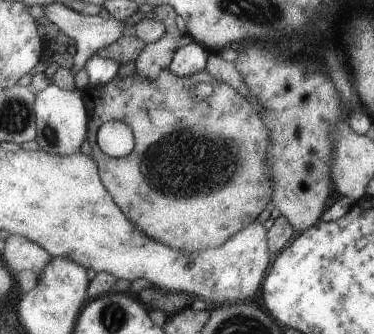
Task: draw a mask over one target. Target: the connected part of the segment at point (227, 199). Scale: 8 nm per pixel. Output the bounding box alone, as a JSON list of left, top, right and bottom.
[83,69,274,252]

